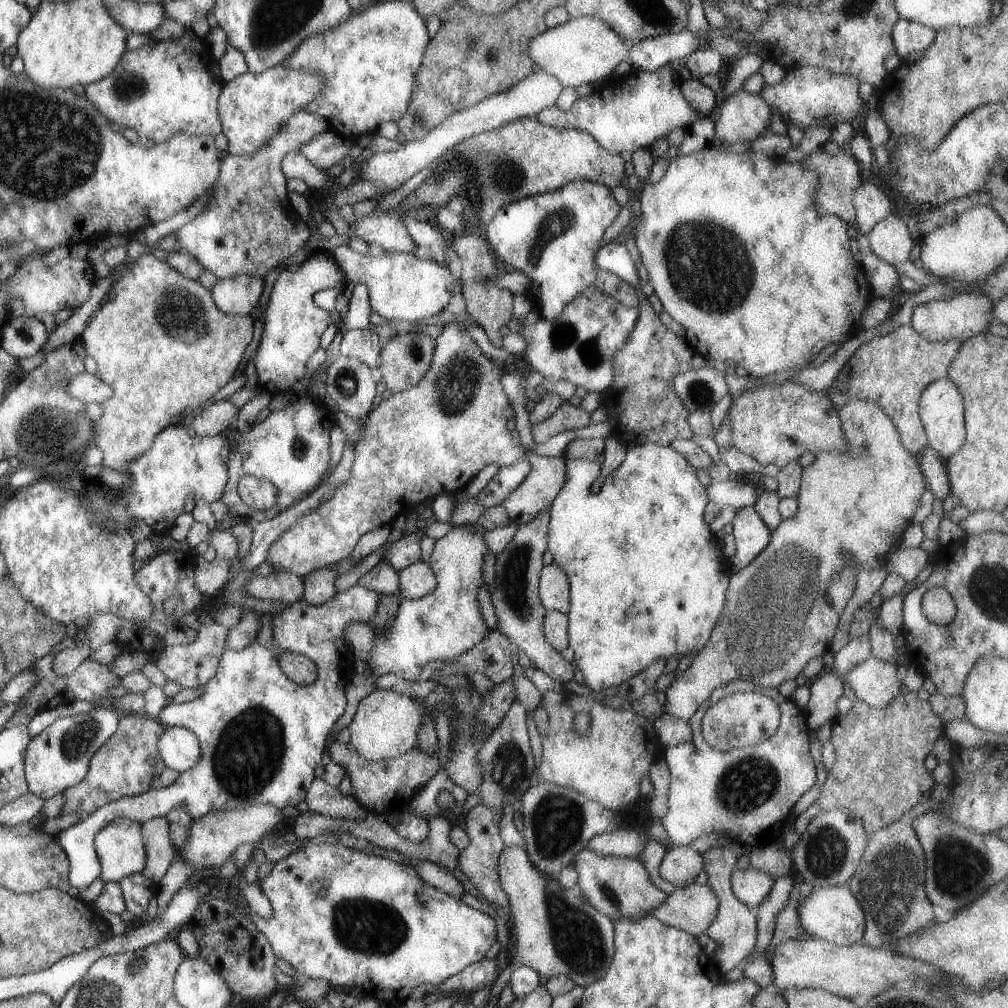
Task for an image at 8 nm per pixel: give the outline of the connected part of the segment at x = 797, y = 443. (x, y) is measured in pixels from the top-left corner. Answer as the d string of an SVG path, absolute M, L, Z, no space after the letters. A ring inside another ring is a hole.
M792 380L781 384L762 384L740 394L732 400L728 422L732 428L732 447L764 466L774 464L783 468L808 451L846 450L841 421L828 390L814 392Z

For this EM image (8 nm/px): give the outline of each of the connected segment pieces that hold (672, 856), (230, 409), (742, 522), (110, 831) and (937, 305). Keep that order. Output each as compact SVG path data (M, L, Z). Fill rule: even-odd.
M679 845L667 850L658 871L666 882L684 887L694 883L703 867L702 855L688 845Z
M228 400L207 403L202 406L201 413L194 416L194 432L200 437L220 435L233 427L238 412L240 409L232 406Z
M753 506L738 509L730 523L736 552L728 560L729 571L734 574L743 570L762 553L768 542L771 542L773 532L764 525Z
M116 818L96 834L94 848L98 856L102 882L119 883L122 878L138 874L146 865L146 850L140 824Z
M978 292L958 293L950 300L931 300L926 304L915 306L912 315L912 328L930 341L954 338L967 342L970 338L988 331L992 319L992 301L988 296Z

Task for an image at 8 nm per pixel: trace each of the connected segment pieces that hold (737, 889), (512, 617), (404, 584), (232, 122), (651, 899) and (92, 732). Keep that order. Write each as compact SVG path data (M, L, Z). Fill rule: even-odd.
M756 868L735 869L731 875L731 888L734 896L749 908L758 908L771 894L775 880Z
M550 504L534 520L516 530L508 546L496 554L494 583L489 588L492 590L490 596L498 617L497 630L506 643L516 644L528 656L527 663L562 684L573 680L575 670L572 662L566 662L561 652L552 648L544 637L543 619L546 611L539 600L539 577L544 568L543 555L548 543L549 510Z
M418 560L399 572L399 592L403 598L418 599L432 593L437 580L428 563Z
M286 64L268 68L260 74L246 72L232 81L224 82L218 102L218 114L222 132L228 139L228 149L225 154L254 154L260 146L264 146L279 127L292 117L292 114L304 109L320 94L322 78L316 72L292 70Z
M584 848L578 852L569 868L578 873L575 886L584 894L587 902L600 914L614 921L620 918L637 919L647 915L667 898L667 894L652 883L646 866L637 857L604 856L592 852L590 848Z
M111 706L94 708L86 714L59 718L32 737L26 750L25 780L29 792L48 800L79 784L88 773L94 754L118 729L122 713Z

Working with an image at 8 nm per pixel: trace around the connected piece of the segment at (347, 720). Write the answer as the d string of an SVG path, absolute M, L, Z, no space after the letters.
M368 672L364 677L351 675L348 686L345 688L347 706L344 714L336 722L336 725L331 730L331 734L327 738L328 748L334 741L336 734L340 730L349 727L356 715L359 703L376 689L376 686L374 686L374 680L376 678L376 674L371 672Z

